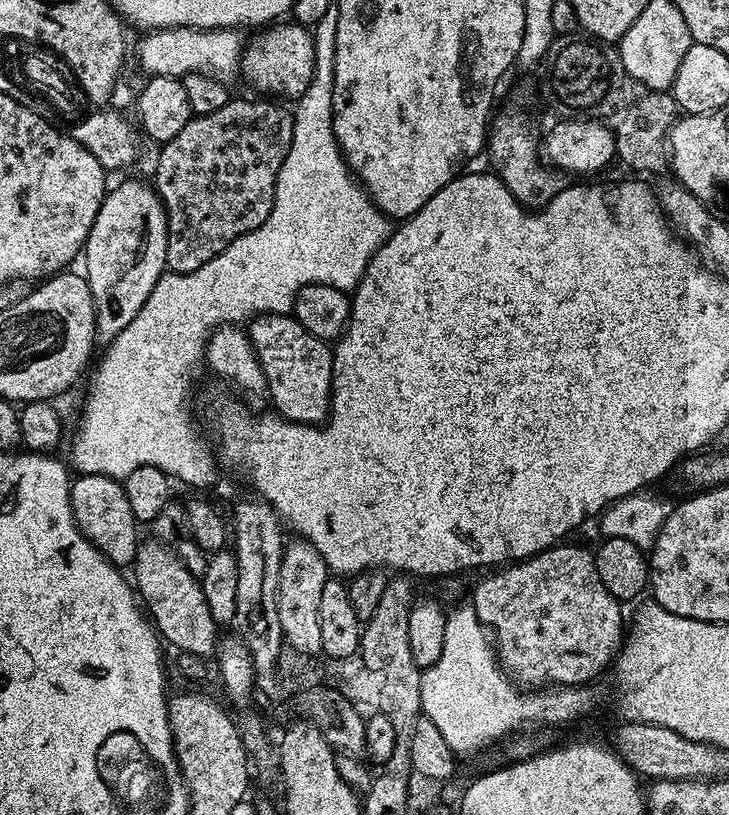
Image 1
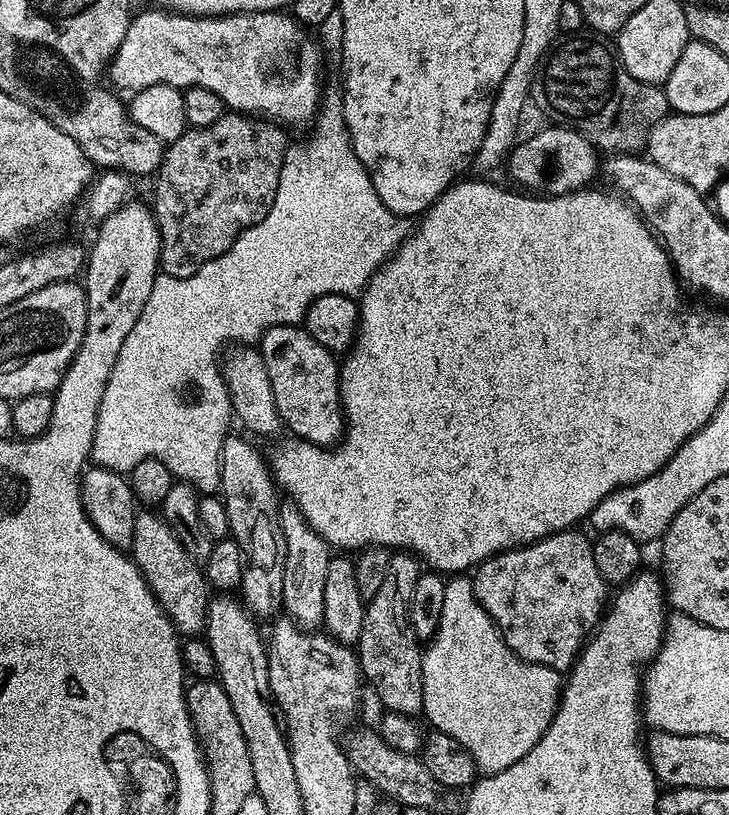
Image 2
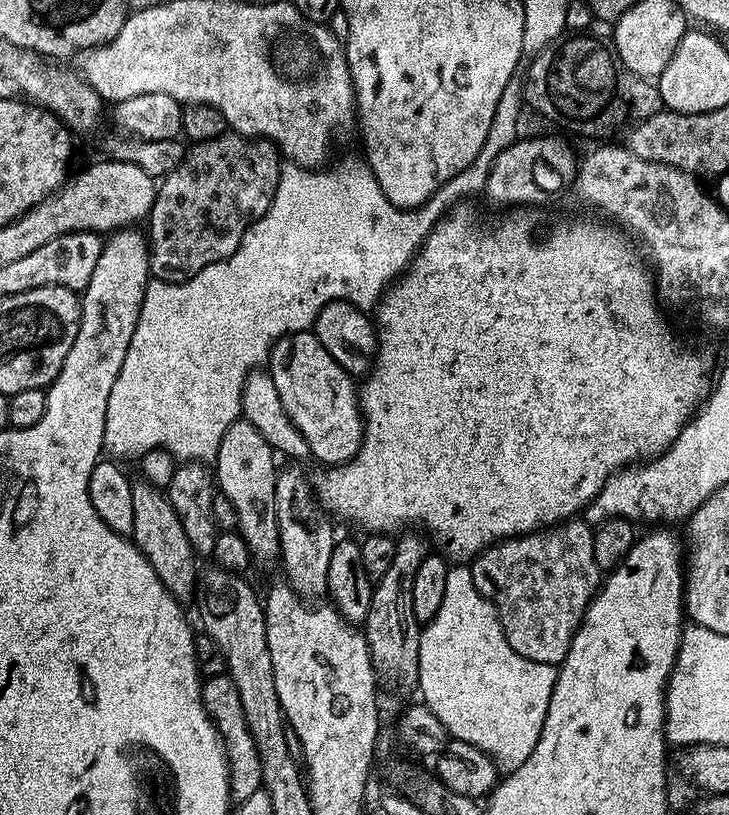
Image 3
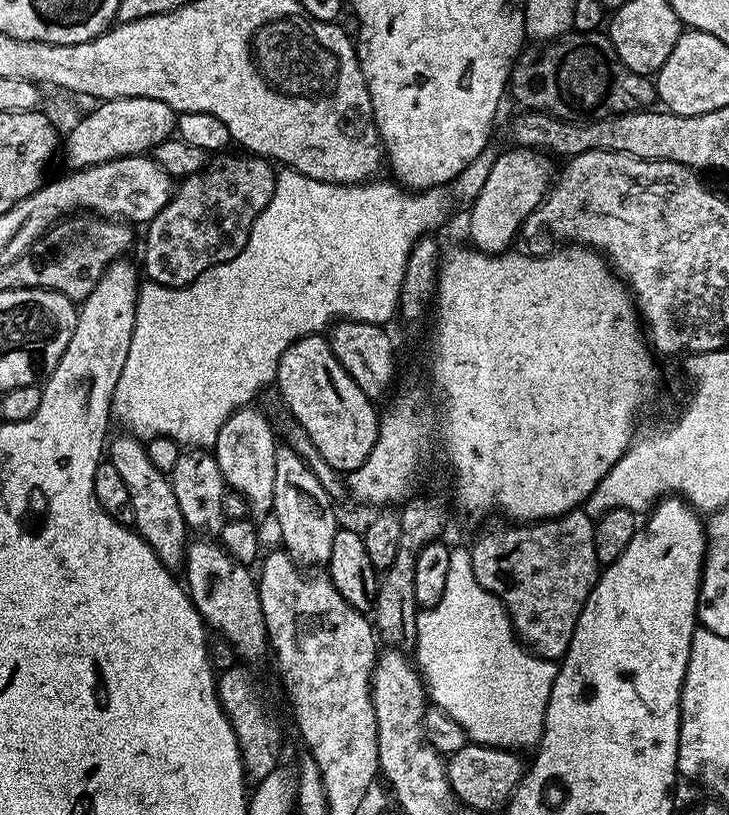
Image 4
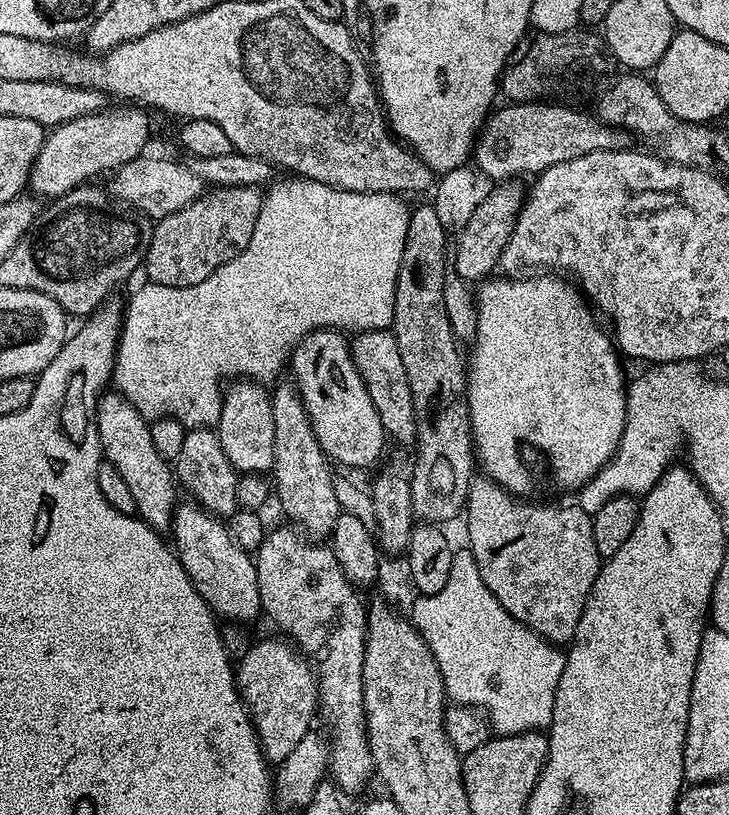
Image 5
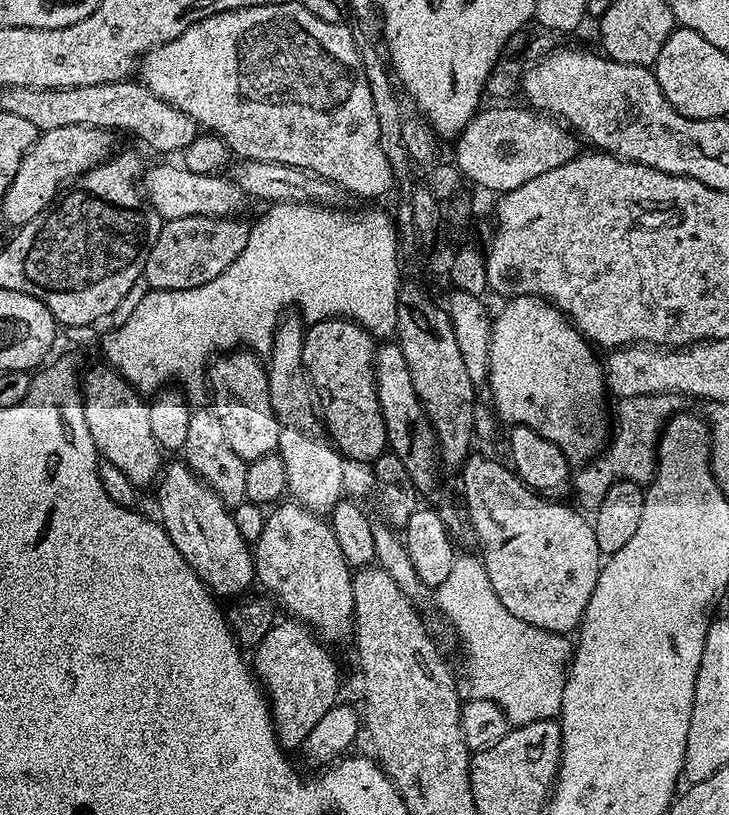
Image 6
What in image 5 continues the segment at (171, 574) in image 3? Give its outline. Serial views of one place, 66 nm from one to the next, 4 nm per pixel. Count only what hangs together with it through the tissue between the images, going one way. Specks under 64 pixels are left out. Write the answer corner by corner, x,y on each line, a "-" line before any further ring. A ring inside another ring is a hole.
108,390
96,405
96,429
100,439
103,459
126,482
126,487
136,503
136,515
149,524
153,530
164,534
172,527
172,516
178,503
178,481
169,461
158,454
154,438
150,438
150,424
125,396
115,390

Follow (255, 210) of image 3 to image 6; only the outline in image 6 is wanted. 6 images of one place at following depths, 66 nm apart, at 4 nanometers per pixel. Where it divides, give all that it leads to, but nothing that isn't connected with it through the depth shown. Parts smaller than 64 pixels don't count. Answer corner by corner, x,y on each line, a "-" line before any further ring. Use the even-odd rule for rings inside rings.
191,216
163,221
160,225
158,242
154,242
144,267
143,277
150,288
152,290
190,290
194,286
202,286
218,278
218,274
222,274
222,270
226,270
226,266
230,266
230,262
234,262
234,258
238,258
242,250
246,250
250,224
249,221
240,219
226,216

